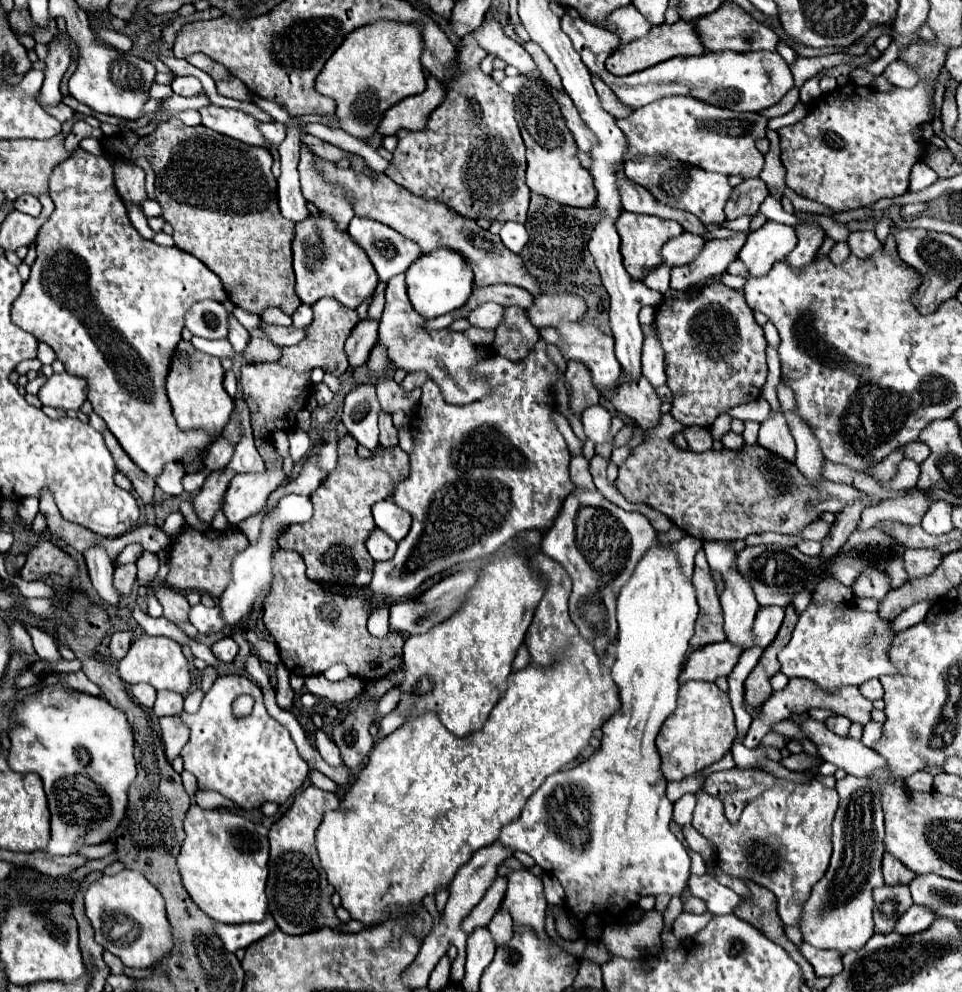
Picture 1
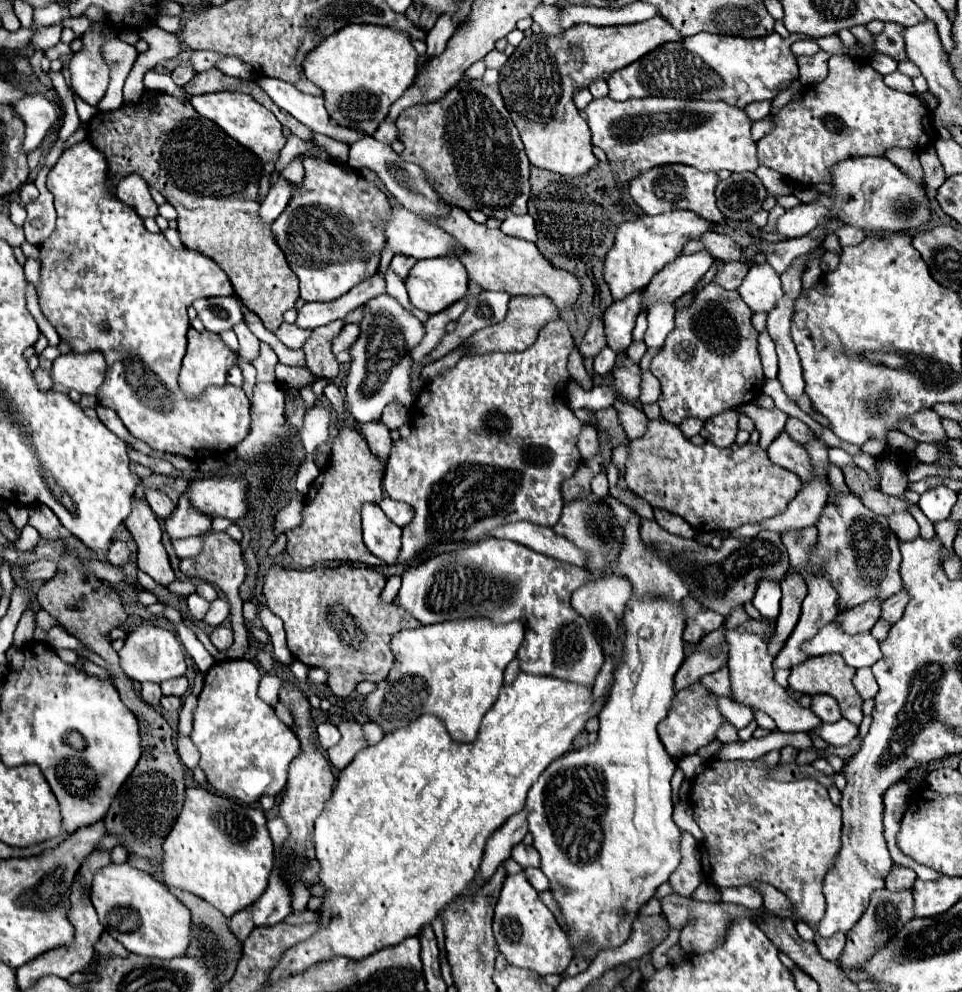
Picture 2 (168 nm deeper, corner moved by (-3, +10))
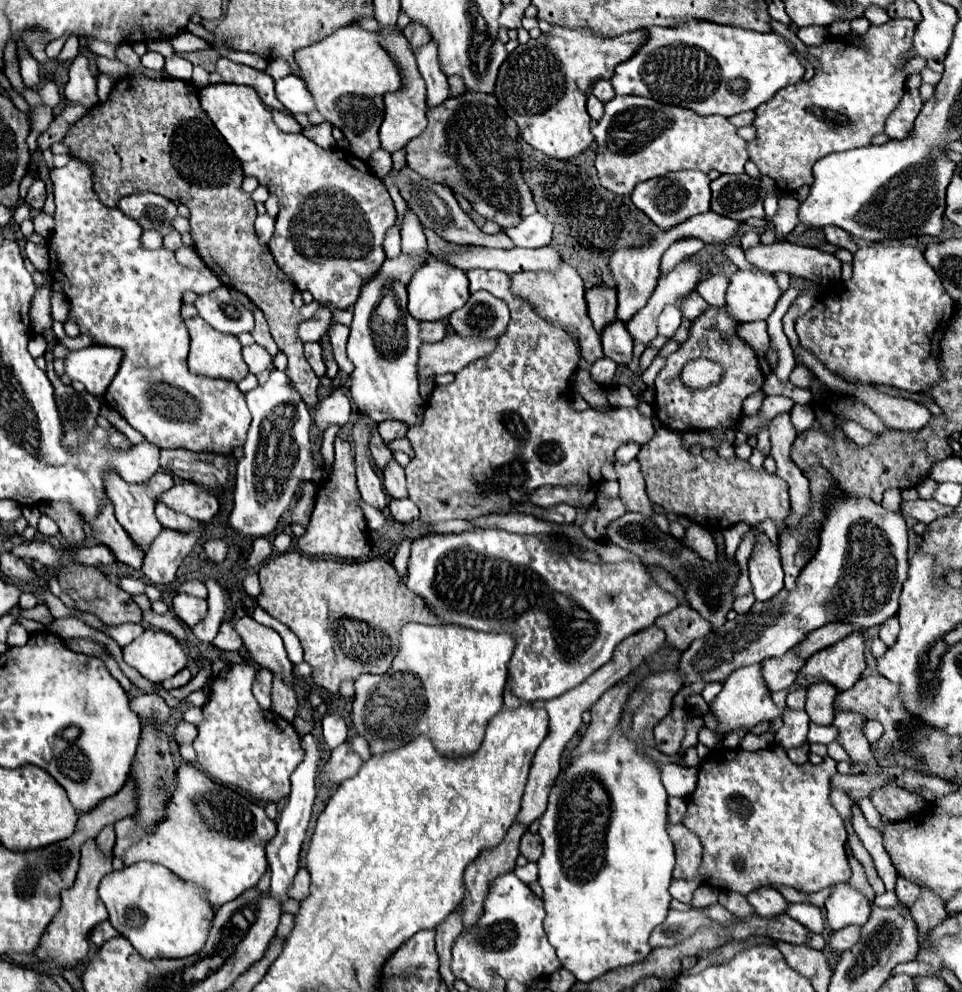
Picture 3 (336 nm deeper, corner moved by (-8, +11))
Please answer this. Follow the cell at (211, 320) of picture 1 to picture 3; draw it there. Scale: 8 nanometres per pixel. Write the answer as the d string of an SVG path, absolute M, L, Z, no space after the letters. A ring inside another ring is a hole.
M227 288L197 296L195 308L199 310L199 316L219 332L235 336L253 330L253 314L233 300Z

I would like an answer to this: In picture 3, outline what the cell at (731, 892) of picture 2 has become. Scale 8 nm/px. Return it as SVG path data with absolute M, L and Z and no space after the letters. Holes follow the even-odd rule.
M759 888L755 892L749 892L747 900L753 906L753 910L765 918L777 916L777 912L785 912L787 906L787 900L775 888Z

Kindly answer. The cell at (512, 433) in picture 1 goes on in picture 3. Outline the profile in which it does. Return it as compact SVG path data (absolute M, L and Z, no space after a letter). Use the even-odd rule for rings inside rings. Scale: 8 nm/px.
M469 270L467 278L471 282L471 292L477 290L487 290L497 298L503 298L509 304L511 310L511 322L507 326L507 332L501 336L501 348L497 348L497 352L493 352L493 356L485 358L485 360L477 360L469 366L465 366L461 372L455 374L455 380L447 386L435 386L431 398L427 400L427 408L425 408L425 416L423 422L417 424L415 428L409 428L407 438L411 440L411 446L415 450L415 458L409 462L409 466L405 468L407 474L407 490L409 490L409 500L413 500L419 510L421 516L419 520L425 524L435 524L435 522L445 522L445 520L475 520L479 516L487 516L487 514L495 514L501 512L501 506L519 506L519 504L529 504L529 496L525 496L525 492L533 492L543 484L555 484L555 486L565 486L565 484L589 484L589 482L597 482L601 478L601 464L603 462L613 462L615 458L615 450L623 444L623 442L637 442L637 444L645 444L649 438L653 438L655 428L649 416L643 416L637 408L611 408L609 412L597 412L597 410L583 410L577 412L571 408L569 402L569 380L573 376L573 372L577 370L579 364L579 346L575 342L575 338L565 332L559 326L553 326L551 322L539 318L533 308L529 308L527 300L521 300L519 296L513 296L509 292L509 276L501 270Z

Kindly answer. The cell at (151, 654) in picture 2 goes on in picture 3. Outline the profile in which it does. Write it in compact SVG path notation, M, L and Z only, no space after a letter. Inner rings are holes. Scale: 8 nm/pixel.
M147 628L139 638L123 648L123 658L143 678L159 684L187 666L187 654L179 640L165 630Z

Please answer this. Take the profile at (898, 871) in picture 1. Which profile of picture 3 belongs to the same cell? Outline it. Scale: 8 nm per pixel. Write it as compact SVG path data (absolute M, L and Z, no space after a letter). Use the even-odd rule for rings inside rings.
M897 876L897 888L895 888L895 894L897 894L897 898L899 898L903 904L913 906L913 902L915 902L917 896L919 896L919 886L917 886L915 882L903 878L903 876Z

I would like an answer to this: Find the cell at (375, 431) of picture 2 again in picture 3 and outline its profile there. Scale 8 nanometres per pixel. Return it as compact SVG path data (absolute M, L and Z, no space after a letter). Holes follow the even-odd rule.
M391 460L383 470L383 486L393 498L407 498L407 486L405 486L405 472L403 468Z

